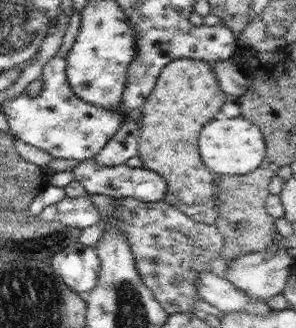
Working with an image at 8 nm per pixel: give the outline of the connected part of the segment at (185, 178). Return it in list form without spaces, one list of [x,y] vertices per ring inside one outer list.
[[[183,58],[172,61],[166,65],[165,69],[162,69],[154,90],[146,99],[145,104],[141,106],[142,119],[140,121],[137,155],[140,157],[144,168],[155,171],[166,181],[167,192],[162,201],[174,205],[182,213],[197,222],[215,224],[219,214],[215,204],[218,177],[210,172],[200,157],[199,133],[210,119],[220,117],[223,104],[228,98],[228,95],[221,92],[210,63]]]

